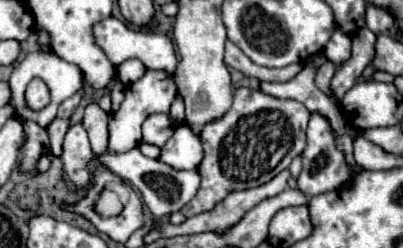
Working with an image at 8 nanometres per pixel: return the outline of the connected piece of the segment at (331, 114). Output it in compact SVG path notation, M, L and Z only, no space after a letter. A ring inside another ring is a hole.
M323 53L313 55L313 57L309 57L309 59L305 61L303 69L301 69L291 81L287 81L287 83L261 83L261 91L263 91L263 93L269 93L269 95L273 95L273 97L281 97L281 99L295 99L295 101L301 101L311 113L323 115L323 117L329 121L329 125L331 125L331 131L333 131L337 149L339 149L339 151L343 153L343 157L345 157L345 163L347 163L347 167L349 167L349 171L351 171L351 183L353 183L355 173L357 173L357 163L355 163L355 159L353 159L353 145L351 145L351 143L353 143L353 137L351 137L351 133L349 133L349 129L347 129L347 119L345 119L345 115L341 113L339 105L335 105L335 103L315 85L315 73L317 73L317 69L319 69L325 61L327 61L327 59L325 59Z

